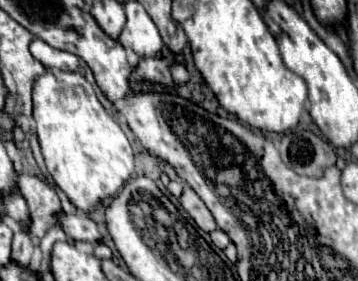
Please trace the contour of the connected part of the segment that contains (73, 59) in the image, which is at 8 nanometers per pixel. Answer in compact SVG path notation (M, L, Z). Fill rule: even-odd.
M34 40L32 46L30 46L30 52L36 60L40 60L46 68L52 68L52 70L66 70L66 72L76 72L80 68L80 58L76 54L70 54L70 52L62 52L62 50L56 50L52 46L48 46L46 42L42 40Z

